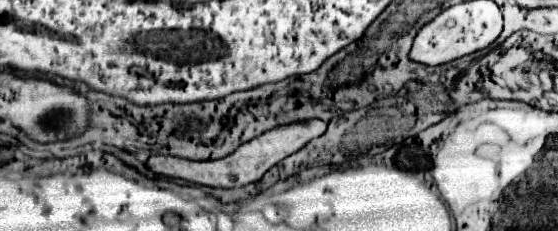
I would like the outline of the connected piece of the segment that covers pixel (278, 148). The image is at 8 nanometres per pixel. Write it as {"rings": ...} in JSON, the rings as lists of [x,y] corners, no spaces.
{"rings":[[[309,119],[305,123],[293,123],[289,127],[277,127],[271,133],[265,133],[249,143],[243,143],[237,151],[231,155],[217,159],[217,161],[189,161],[189,159],[179,159],[171,155],[155,155],[147,159],[147,167],[163,177],[169,179],[183,179],[189,183],[197,185],[209,185],[209,187],[243,187],[249,183],[257,183],[271,167],[275,167],[279,161],[283,161],[287,155],[299,151],[303,145],[307,145],[311,139],[321,137],[327,131],[327,123],[319,119]]]}

